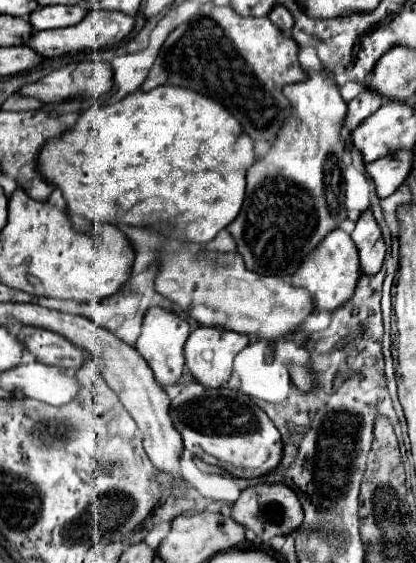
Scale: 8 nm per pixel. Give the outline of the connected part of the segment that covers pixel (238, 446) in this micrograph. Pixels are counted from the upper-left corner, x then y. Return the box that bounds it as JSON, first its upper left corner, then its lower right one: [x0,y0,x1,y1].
[169,382,283,478]

